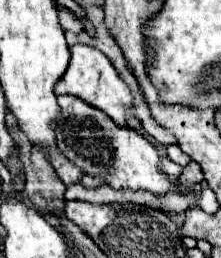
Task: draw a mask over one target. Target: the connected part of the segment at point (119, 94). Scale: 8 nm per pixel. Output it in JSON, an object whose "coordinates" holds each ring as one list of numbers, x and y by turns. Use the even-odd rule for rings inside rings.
{"coordinates":[[74,45,74,47,70,47,70,53,72,53,70,65,68,65,64,77,56,85,56,95,74,95,74,97,86,101,88,105,104,111,112,121,116,121,116,125,130,129,126,115,134,113,134,97,132,97,128,85,120,79,114,65,108,61,108,57,88,45]]}

